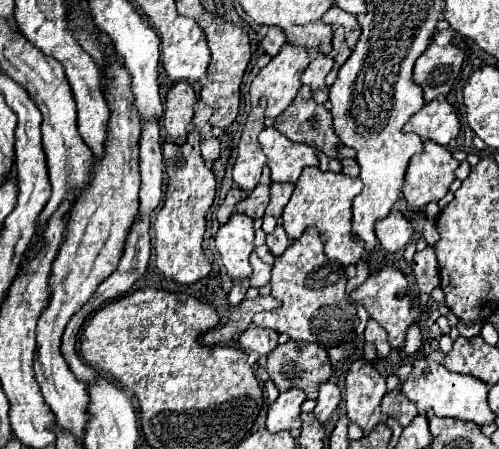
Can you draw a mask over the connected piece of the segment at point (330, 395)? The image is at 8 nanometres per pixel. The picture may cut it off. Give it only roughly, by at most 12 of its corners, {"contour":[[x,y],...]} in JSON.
{"contour":[[335,383],[319,385],[315,417],[325,423],[341,399]]}

